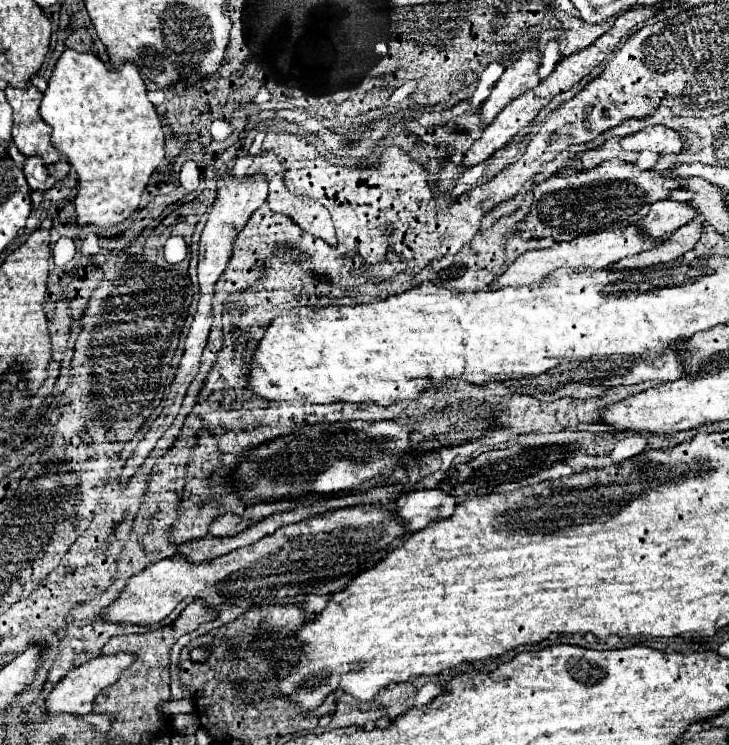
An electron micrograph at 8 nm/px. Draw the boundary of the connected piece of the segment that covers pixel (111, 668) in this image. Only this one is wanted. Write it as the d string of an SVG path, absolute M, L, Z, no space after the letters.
M114 654L114 656L92 658L92 660L84 662L82 666L68 670L68 674L48 694L48 698L44 702L46 714L54 716L54 714L60 714L60 712L66 712L66 714L88 714L88 712L92 712L92 702L94 702L96 694L100 690L104 690L106 686L114 684L116 678L120 676L120 672L130 664L132 664L130 654Z

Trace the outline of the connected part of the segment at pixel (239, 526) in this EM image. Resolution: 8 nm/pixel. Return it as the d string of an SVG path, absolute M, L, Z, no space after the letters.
M226 514L210 524L208 534L216 536L216 538L226 538L226 536L236 536L238 532L246 530L248 526L250 526L248 520L242 520L240 516L234 516L234 514Z

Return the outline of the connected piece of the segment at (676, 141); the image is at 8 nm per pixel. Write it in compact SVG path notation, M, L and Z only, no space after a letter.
M648 126L640 132L628 134L624 138L620 138L620 146L624 150L634 150L634 152L642 152L642 150L652 150L656 154L668 154L668 152L680 152L682 150L682 142L680 136L664 126Z

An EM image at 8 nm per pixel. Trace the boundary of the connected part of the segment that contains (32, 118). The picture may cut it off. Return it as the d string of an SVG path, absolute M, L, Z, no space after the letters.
M30 82L26 88L6 86L6 98L14 110L12 140L24 156L40 156L44 164L54 164L61 159L61 153L50 142L50 126L40 118L38 106L42 92Z

